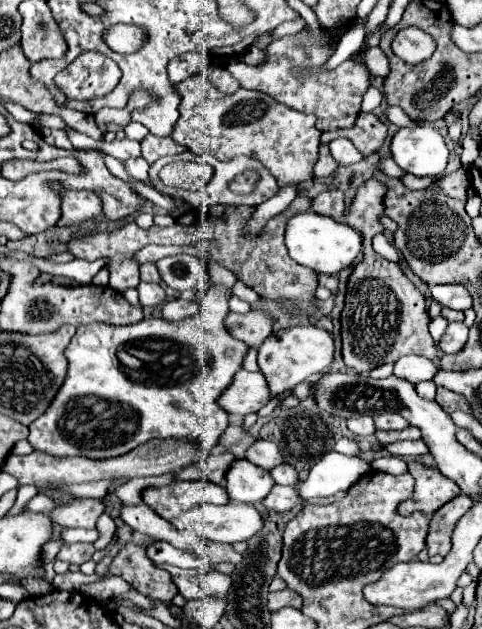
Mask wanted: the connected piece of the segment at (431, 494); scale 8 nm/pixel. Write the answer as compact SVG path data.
M408 462L408 472L414 476L416 486L412 499L398 507L398 513L402 516L409 516L417 510L422 514L434 514L440 506L460 494L458 484L448 480L436 468L428 468L420 462Z

